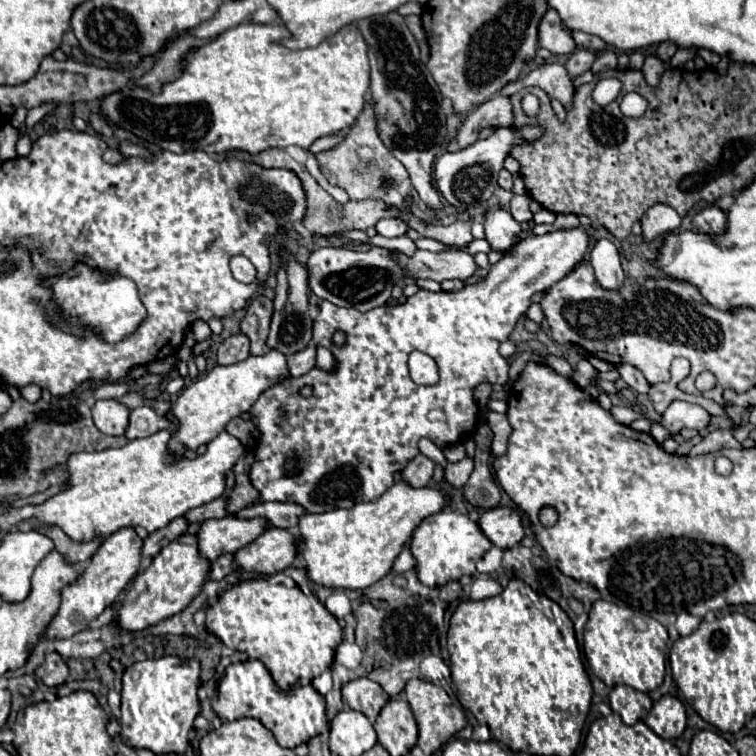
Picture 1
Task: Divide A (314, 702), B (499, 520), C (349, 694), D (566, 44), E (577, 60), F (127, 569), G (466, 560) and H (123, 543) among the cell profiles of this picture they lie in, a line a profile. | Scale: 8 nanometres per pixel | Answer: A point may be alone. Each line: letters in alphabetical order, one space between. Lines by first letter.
A
B
C
D
E
F H
G

